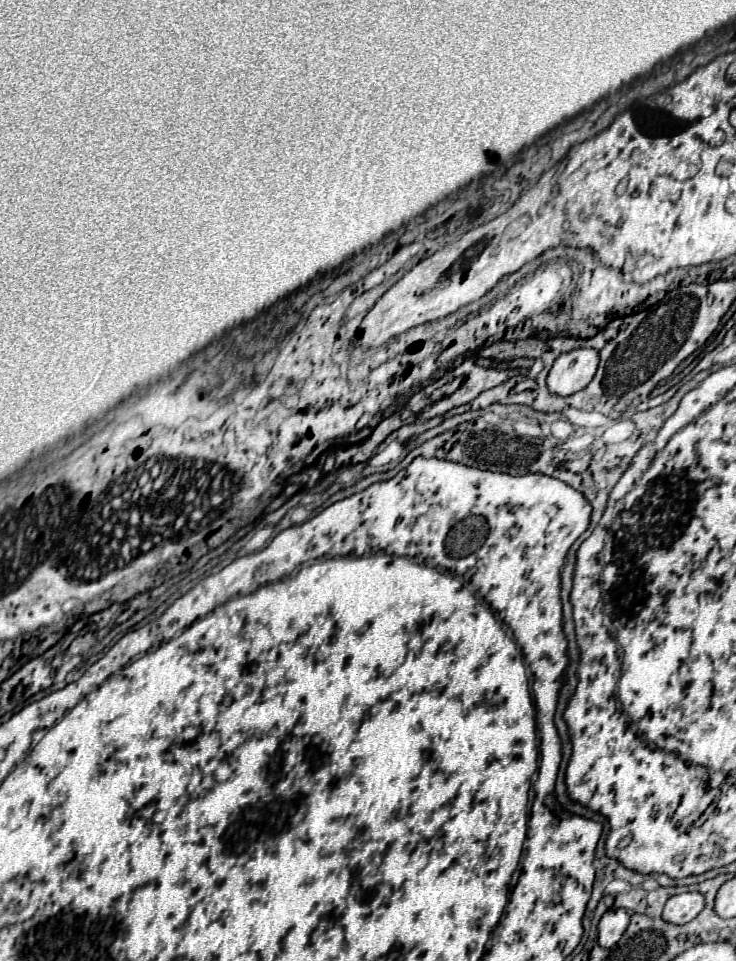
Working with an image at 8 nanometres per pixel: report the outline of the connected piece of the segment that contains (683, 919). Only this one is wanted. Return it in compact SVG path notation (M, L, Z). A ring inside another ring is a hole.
M684 892L672 896L662 912L662 918L672 924L686 924L694 920L704 908L704 896L700 892Z

